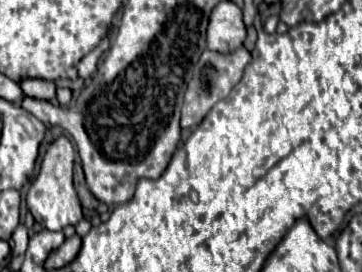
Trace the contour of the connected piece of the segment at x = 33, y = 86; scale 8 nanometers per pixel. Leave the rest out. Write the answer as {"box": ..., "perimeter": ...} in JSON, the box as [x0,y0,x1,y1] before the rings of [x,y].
{"box":[19,79,55,99],"perimeter":[[[21,79],[19,87],[23,89],[23,93],[27,97],[35,97],[35,99],[51,99],[55,97],[55,83],[53,81],[45,81],[45,79]]]}

